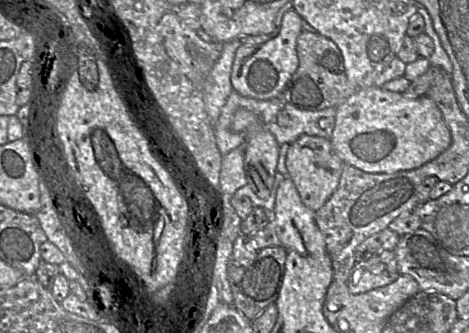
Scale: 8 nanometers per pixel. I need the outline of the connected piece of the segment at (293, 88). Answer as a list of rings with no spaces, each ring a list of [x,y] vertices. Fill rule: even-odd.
[[[304,24],[304,30],[297,38],[296,51],[299,59],[298,68],[284,87],[280,97],[277,97],[284,104],[309,111],[336,108],[358,91],[345,74],[340,49],[329,38],[318,34]]]

